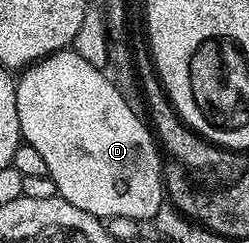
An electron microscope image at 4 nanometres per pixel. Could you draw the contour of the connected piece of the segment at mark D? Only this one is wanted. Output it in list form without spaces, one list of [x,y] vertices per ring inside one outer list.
[[[65,49],[45,57],[42,61],[26,66],[21,70],[16,81],[16,115],[20,115],[20,131],[25,144],[36,147],[40,151],[44,163],[48,163],[48,175],[56,183],[58,196],[68,199],[75,207],[88,211],[88,215],[109,219],[111,217],[123,216],[124,219],[132,219],[139,223],[149,222],[158,213],[158,209],[164,203],[164,161],[160,155],[160,146],[152,132],[151,126],[145,120],[138,118],[138,113],[126,102],[126,97],[105,77],[101,68],[91,65],[73,49]]]

